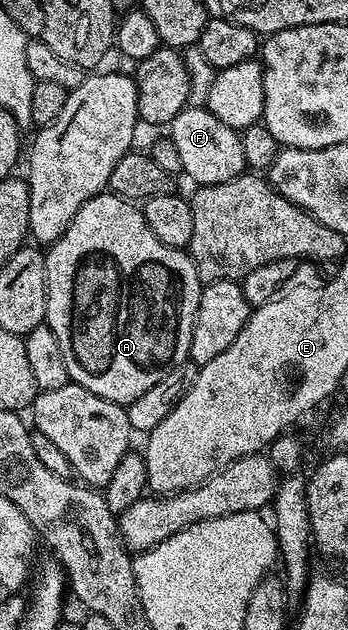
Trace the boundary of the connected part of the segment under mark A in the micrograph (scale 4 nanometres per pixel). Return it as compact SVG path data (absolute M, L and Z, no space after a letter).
M99 197L89 199L72 217L72 225L59 239L49 244L46 255L46 284L48 285L48 309L46 310L45 326L56 333L56 341L60 341L60 353L64 353L64 365L68 365L68 373L73 382L81 384L84 389L96 393L116 403L129 404L130 400L140 397L144 389L152 389L156 381L164 373L168 373L178 362L187 358L192 345L192 329L194 328L194 310L200 305L203 284L194 273L193 262L188 261L185 254L177 247L163 247L159 239L155 239L151 231L146 230L146 219L140 214L139 208L132 205L131 200L117 197Z

